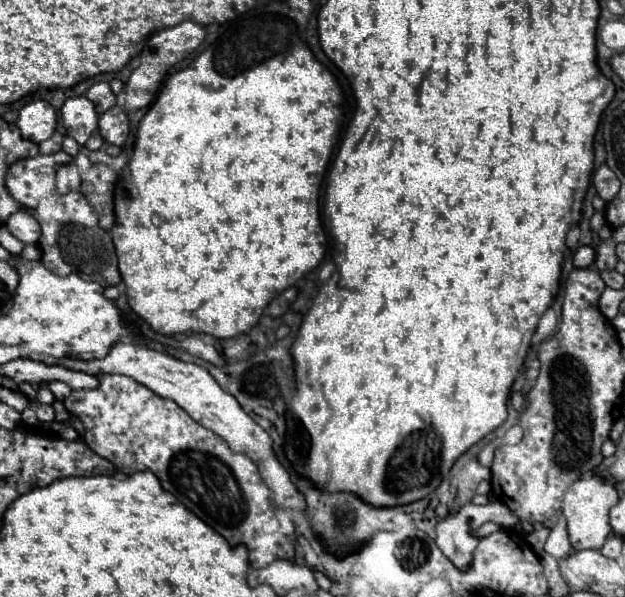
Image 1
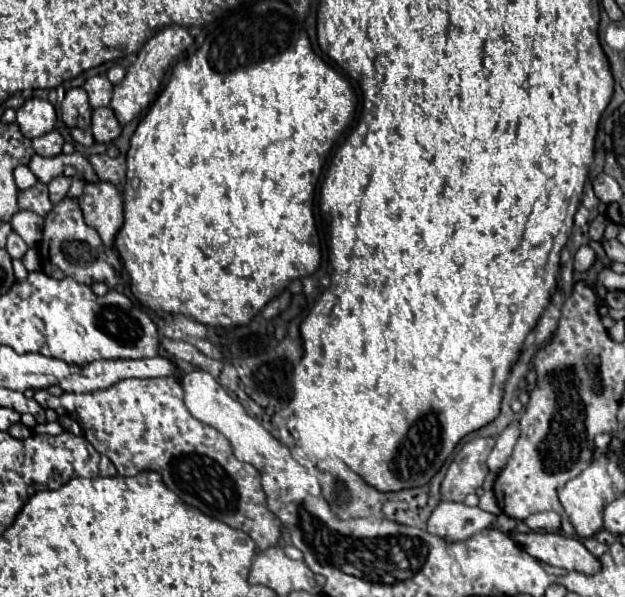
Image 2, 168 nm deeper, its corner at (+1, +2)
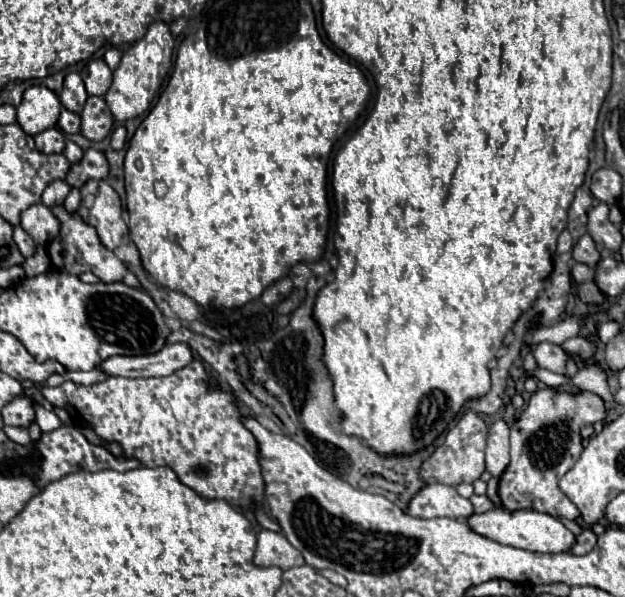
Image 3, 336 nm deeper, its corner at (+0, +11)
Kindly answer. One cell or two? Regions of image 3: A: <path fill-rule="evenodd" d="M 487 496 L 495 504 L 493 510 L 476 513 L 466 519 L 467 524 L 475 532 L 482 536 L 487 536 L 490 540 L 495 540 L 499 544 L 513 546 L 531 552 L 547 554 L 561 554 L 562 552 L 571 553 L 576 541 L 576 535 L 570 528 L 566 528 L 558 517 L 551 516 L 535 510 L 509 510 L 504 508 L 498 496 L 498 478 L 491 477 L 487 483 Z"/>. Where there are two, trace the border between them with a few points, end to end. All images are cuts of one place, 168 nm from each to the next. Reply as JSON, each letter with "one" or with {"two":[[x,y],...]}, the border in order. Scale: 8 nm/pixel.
{"A":"one"}

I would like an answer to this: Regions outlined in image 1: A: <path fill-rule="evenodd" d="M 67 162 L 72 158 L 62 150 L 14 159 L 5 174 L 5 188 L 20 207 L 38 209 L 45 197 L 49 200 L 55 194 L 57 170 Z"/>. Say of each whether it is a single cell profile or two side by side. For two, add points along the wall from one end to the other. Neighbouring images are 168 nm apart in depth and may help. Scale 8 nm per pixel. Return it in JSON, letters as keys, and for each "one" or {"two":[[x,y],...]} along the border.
{"A":"one"}

